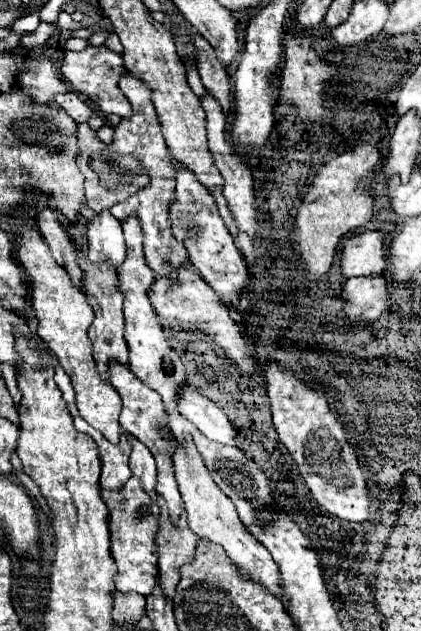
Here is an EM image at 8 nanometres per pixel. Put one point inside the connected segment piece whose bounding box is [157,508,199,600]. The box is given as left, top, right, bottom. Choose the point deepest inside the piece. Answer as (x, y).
(177, 544)

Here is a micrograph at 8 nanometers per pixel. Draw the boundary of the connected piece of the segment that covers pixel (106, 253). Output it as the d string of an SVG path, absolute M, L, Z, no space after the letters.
M109 210L101 212L87 226L89 232L89 258L95 264L107 264L111 268L121 266L125 260L125 238L121 224Z

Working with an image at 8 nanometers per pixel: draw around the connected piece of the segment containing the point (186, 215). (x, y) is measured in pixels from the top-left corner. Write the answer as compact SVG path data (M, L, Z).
M177 166L177 190L169 212L169 222L175 238L185 244L189 258L203 280L219 294L219 298L223 298L225 304L235 308L235 302L229 298L241 298L241 292L249 286L249 268L243 254L237 250L225 222L221 220L213 196L189 170L183 170L181 166Z

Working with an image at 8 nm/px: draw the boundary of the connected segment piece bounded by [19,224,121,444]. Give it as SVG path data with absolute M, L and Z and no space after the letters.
M29 224L23 226L19 234L19 242L21 242L19 262L31 280L31 306L39 320L37 334L45 340L49 350L59 358L59 364L71 378L71 384L77 394L75 402L81 418L87 420L93 428L97 428L111 444L117 444L121 436L121 424L117 420L121 412L121 398L117 390L101 382L97 374L97 364L91 354L91 340L87 336L95 314L87 304L87 296L71 284L69 274L61 270L61 266L53 260L45 238L33 226Z

